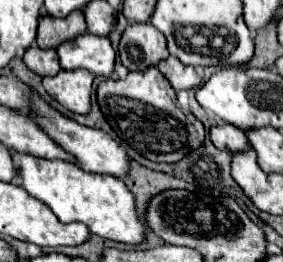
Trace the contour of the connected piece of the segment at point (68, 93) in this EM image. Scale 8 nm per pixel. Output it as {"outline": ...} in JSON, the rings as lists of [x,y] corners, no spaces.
{"outline":[[[76,69],[76,71],[60,71],[56,77],[44,77],[42,85],[50,97],[54,97],[62,107],[72,113],[90,113],[92,99],[92,83],[94,75]]]}

